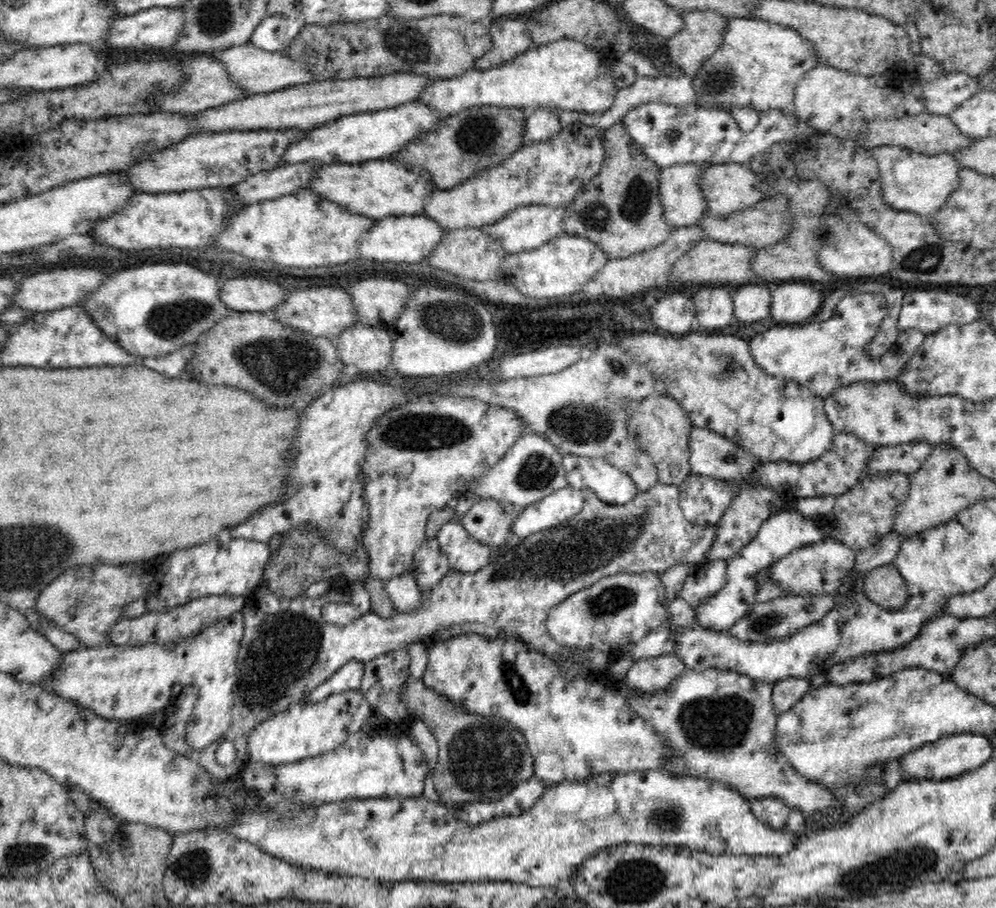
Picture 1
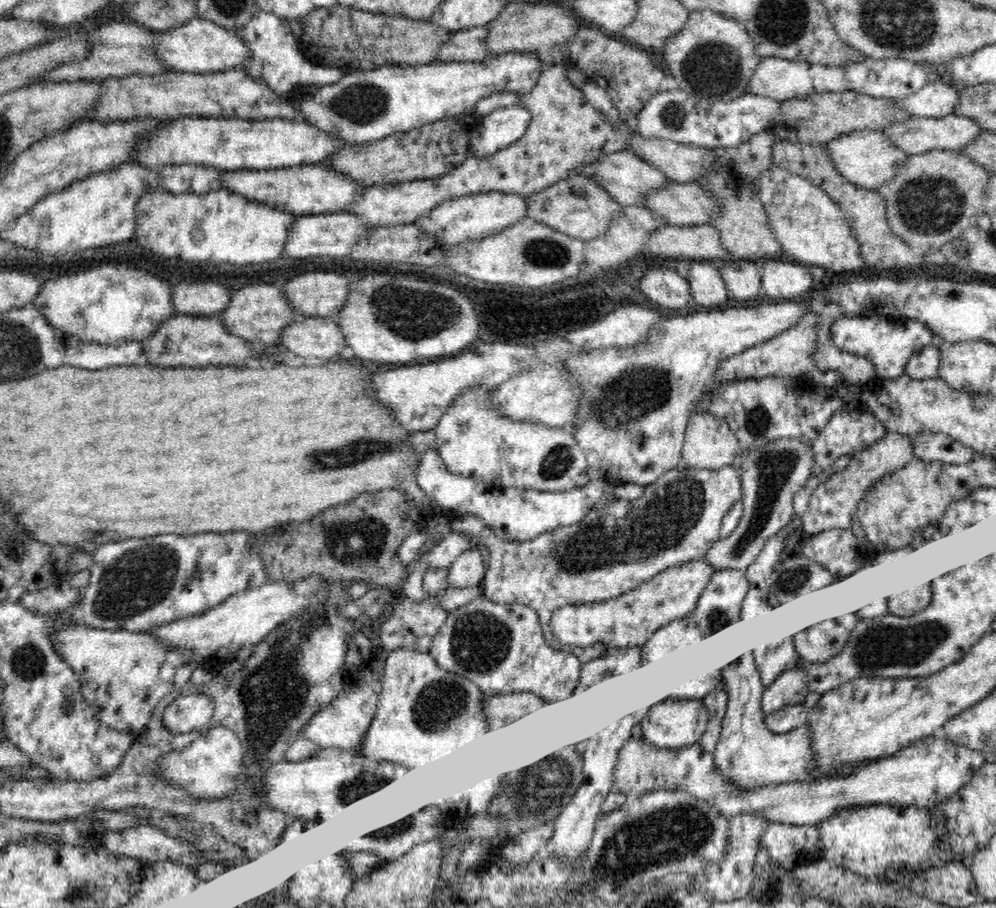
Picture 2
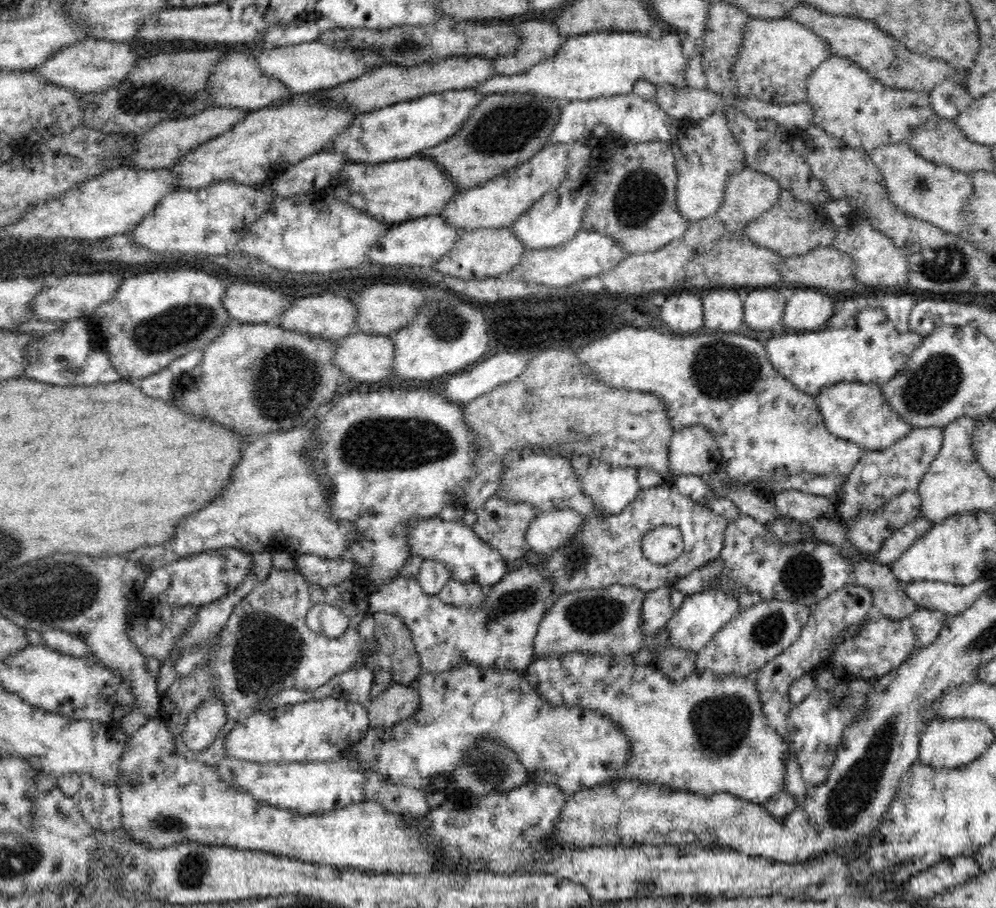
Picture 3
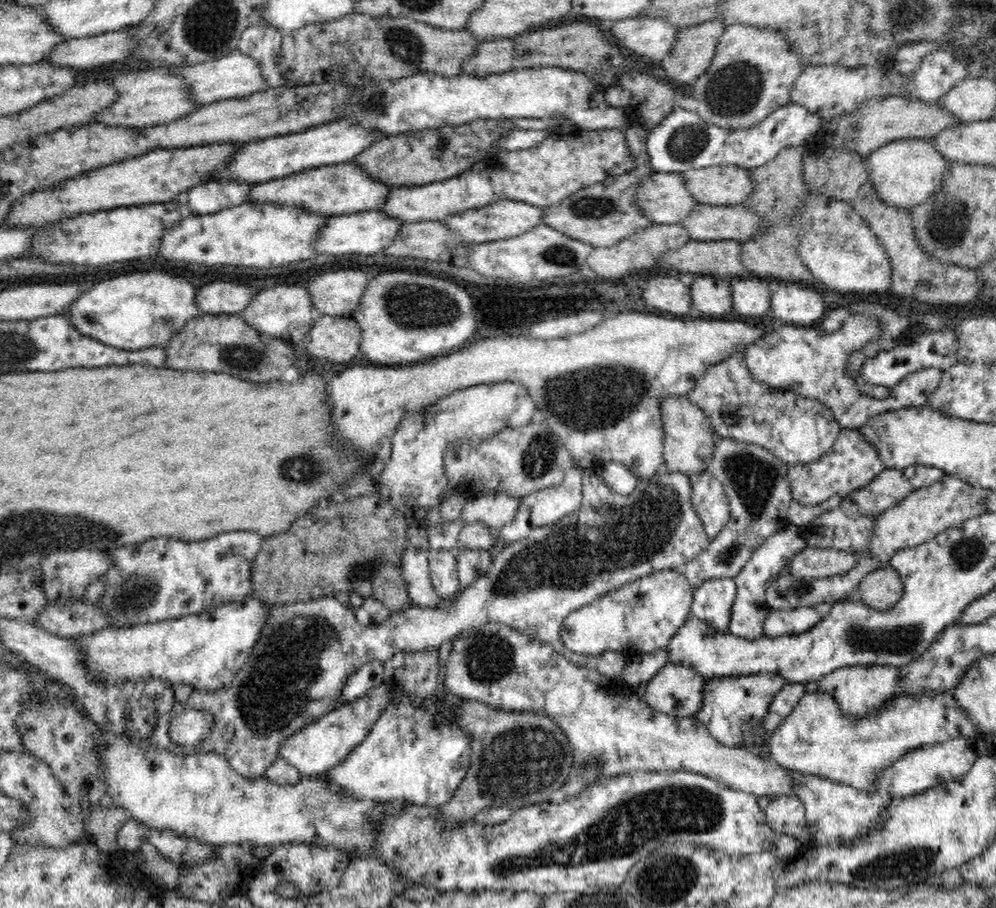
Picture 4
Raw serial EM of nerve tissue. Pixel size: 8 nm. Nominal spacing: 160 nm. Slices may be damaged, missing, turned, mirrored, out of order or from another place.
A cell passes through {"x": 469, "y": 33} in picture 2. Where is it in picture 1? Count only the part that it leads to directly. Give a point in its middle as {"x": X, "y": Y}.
{"x": 508, "y": 38}

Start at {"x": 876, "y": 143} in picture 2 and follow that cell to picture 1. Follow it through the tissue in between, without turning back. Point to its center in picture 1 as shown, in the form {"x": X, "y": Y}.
{"x": 918, "y": 184}

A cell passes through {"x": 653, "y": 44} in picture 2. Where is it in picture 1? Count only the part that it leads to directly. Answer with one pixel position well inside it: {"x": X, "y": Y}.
{"x": 700, "y": 40}

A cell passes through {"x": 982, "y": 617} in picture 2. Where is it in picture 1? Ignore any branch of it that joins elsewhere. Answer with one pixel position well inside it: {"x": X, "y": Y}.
{"x": 960, "y": 558}

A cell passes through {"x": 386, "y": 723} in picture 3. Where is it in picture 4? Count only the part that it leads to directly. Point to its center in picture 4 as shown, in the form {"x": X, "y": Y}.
{"x": 519, "y": 759}

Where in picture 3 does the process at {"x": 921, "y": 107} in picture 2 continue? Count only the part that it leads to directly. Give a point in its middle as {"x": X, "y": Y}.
{"x": 990, "y": 121}

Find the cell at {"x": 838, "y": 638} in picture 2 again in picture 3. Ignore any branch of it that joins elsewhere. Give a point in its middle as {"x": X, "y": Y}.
{"x": 757, "y": 635}

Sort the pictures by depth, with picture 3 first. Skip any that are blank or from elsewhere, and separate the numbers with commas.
3, 1, 4, 2

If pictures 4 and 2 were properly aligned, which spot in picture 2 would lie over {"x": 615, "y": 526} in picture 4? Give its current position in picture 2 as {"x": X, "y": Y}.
{"x": 620, "y": 528}

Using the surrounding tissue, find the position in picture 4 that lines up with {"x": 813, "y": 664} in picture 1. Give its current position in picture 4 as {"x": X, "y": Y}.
{"x": 813, "y": 668}

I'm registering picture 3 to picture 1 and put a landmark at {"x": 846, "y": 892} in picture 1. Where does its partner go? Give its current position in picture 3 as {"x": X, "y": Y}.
{"x": 848, "y": 889}

